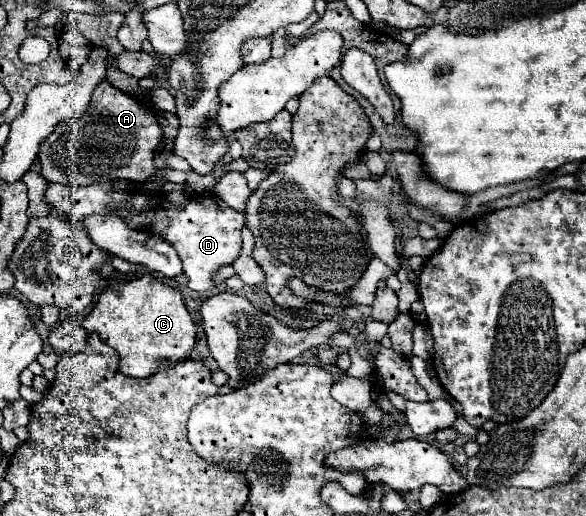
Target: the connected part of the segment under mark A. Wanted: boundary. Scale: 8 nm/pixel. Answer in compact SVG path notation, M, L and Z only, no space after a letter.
M104 79L96 85L86 113L80 119L68 119L56 125L42 141L38 161L46 181L58 181L72 187L118 179L144 183L156 173L154 155L162 139L164 131L158 113L144 101L126 95Z

